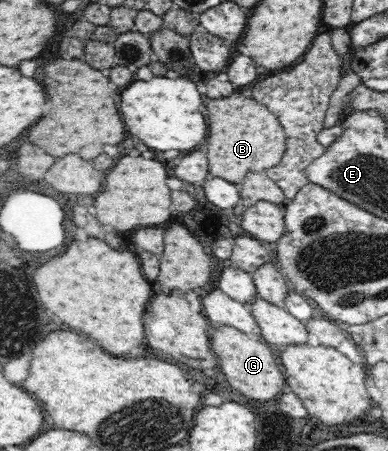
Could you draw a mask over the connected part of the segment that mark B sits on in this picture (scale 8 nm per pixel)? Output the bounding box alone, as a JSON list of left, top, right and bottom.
[203,92,284,184]

